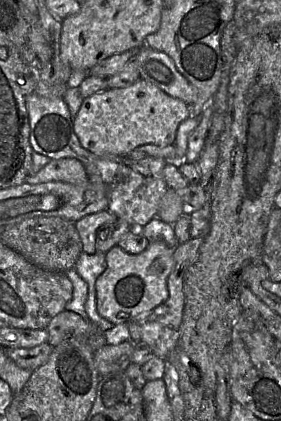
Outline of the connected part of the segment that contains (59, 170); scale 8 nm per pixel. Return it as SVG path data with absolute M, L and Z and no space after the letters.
M75 158L51 159L40 171L29 175L25 183L37 185L51 181L58 181L85 186L89 178L83 164Z

